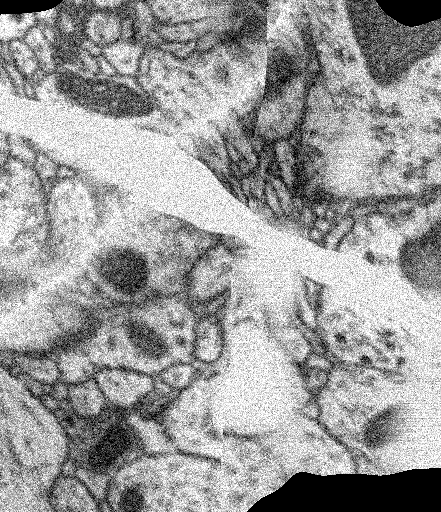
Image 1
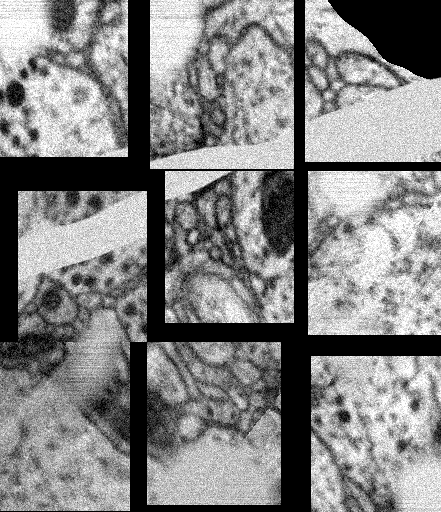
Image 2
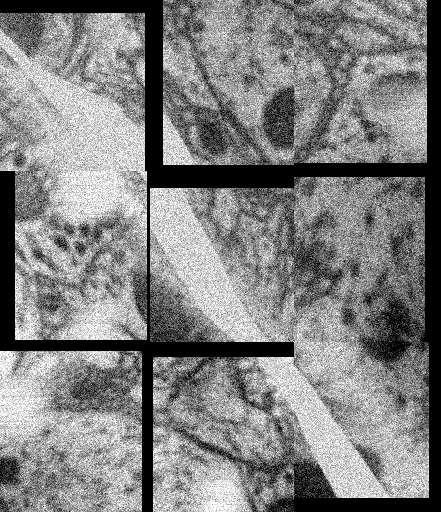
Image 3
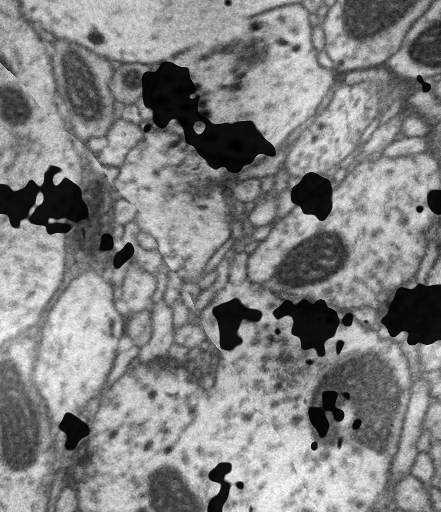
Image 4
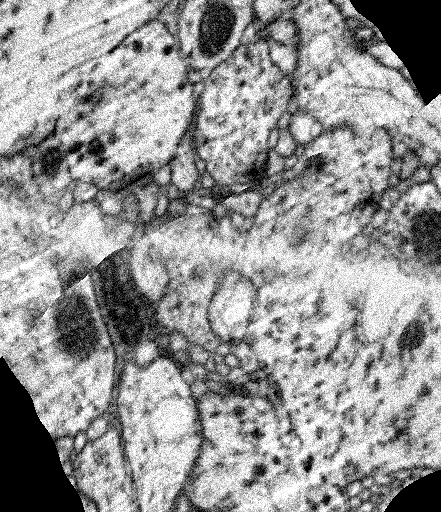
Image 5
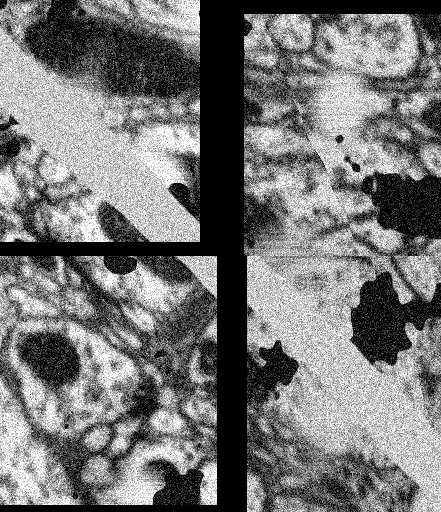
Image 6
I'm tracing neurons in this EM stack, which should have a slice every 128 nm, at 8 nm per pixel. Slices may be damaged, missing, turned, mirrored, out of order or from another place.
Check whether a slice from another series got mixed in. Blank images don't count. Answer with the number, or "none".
6

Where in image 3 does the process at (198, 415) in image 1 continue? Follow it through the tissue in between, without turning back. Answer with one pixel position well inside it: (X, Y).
(210, 408)

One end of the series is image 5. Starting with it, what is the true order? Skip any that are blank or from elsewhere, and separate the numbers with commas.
5, 2, 4, 3, 1

